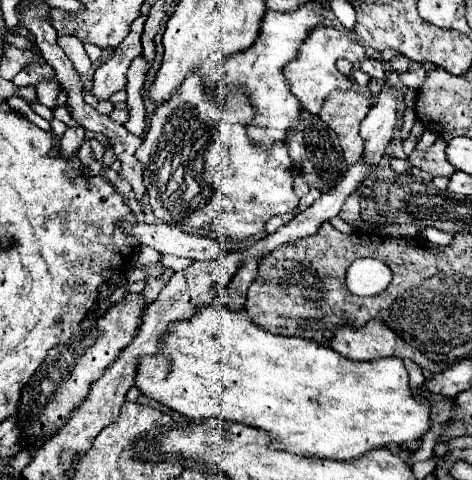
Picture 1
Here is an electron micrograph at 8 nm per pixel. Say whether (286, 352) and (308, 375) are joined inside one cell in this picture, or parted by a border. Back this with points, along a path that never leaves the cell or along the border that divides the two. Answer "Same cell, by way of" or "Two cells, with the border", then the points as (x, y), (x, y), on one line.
Same cell, by way of (289, 371)

